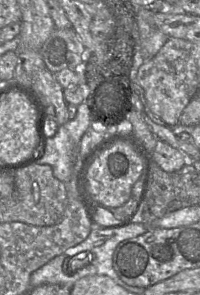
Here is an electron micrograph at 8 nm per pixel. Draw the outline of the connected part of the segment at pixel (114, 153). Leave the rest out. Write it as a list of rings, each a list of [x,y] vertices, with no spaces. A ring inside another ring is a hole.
[[[130,141],[116,143],[102,152],[88,169],[88,192],[92,200],[106,208],[123,206],[132,196],[135,182],[144,172],[144,167],[140,151],[134,143]]]

